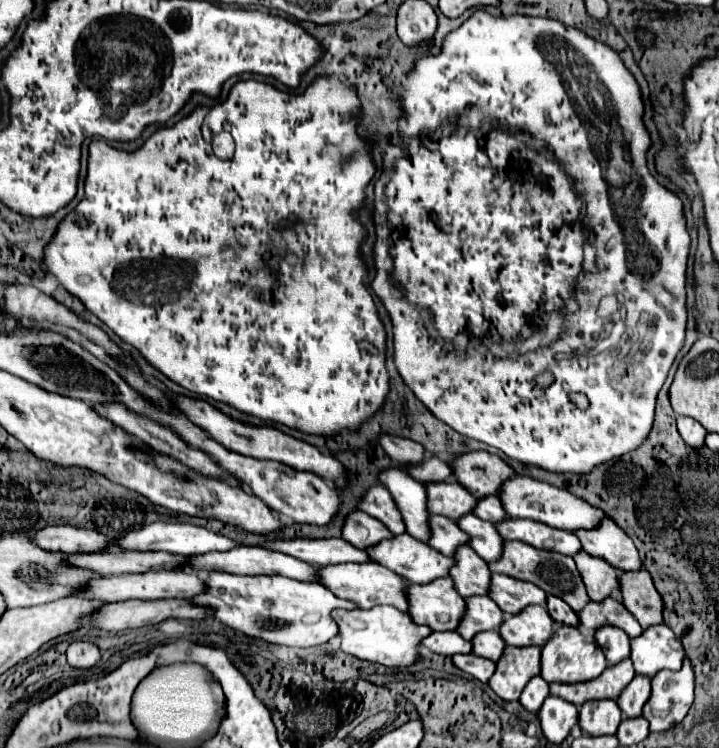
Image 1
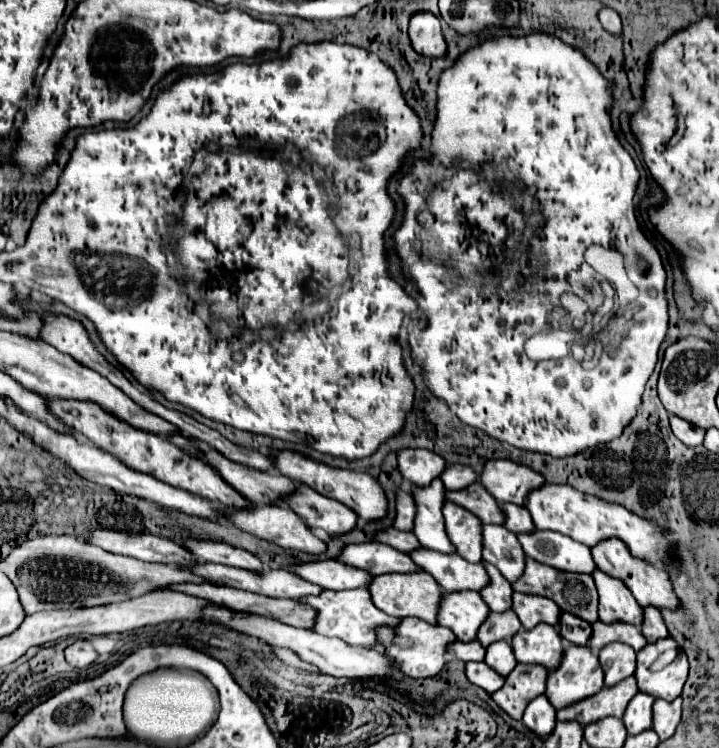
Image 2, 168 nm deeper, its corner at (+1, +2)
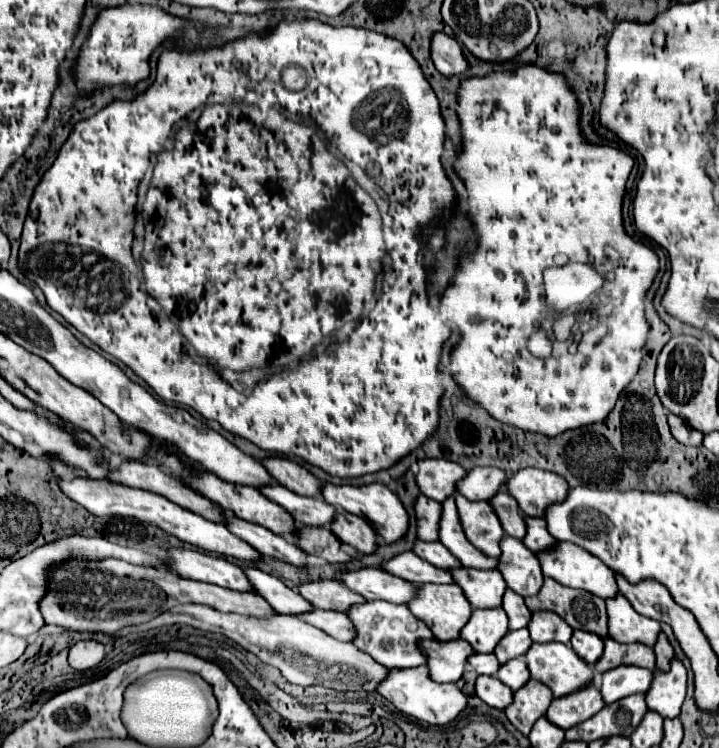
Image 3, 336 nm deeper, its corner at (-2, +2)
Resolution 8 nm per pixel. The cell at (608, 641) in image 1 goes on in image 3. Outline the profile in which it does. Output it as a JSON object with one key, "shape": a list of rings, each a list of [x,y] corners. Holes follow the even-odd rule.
{"shape":[[[619,666],[603,674],[601,696],[605,704],[613,704],[633,694],[647,694],[653,682],[653,672],[639,666]]]}

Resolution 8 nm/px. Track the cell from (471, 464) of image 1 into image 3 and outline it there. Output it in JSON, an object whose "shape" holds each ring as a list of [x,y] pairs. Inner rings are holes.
{"shape":[[[525,468],[507,480],[507,490],[515,496],[525,516],[543,518],[549,506],[567,498],[569,486],[559,474]]]}

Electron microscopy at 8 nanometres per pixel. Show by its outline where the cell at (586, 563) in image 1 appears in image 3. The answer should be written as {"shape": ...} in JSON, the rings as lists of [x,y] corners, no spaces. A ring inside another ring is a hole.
{"shape":[[[621,594],[607,600],[607,612],[609,612],[609,636],[613,640],[621,644],[641,642],[645,646],[655,646],[657,634],[661,632],[659,622],[653,622],[633,612],[633,606],[629,606],[629,602]]]}

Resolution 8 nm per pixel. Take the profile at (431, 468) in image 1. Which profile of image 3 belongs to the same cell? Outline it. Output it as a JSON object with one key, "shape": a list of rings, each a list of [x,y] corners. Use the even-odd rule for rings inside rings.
{"shape":[[[473,468],[459,484],[457,492],[469,500],[491,500],[507,482],[507,476],[499,468]]]}

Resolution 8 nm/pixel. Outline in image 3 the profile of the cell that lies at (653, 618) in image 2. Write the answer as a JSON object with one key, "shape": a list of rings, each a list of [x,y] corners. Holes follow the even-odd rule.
{"shape":[[[659,634],[655,644],[655,656],[657,656],[657,670],[669,670],[669,660],[673,660],[673,648],[665,634]]]}

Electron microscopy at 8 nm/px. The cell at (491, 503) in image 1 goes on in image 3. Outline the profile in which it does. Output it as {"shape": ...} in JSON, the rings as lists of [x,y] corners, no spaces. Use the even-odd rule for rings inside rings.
{"shape":[[[525,518],[527,522],[527,536],[523,538],[523,544],[539,554],[539,552],[545,552],[545,550],[551,550],[553,546],[557,546],[557,540],[547,532],[547,522],[543,518]]]}

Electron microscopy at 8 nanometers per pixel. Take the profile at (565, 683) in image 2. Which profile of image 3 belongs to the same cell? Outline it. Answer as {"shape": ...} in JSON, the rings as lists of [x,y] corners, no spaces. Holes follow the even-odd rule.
{"shape":[[[587,686],[585,690],[569,694],[567,698],[555,698],[547,710],[547,720],[557,728],[567,730],[589,720],[603,706],[605,702],[599,690],[595,686]]]}

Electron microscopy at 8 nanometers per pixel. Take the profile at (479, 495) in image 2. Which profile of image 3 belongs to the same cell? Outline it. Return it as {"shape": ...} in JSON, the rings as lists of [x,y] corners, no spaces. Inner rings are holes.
{"shape":[[[503,488],[489,502],[491,502],[491,506],[495,508],[495,512],[499,516],[505,534],[521,540],[525,536],[525,516],[521,514],[521,510],[517,506],[517,500],[509,494],[509,490]]]}

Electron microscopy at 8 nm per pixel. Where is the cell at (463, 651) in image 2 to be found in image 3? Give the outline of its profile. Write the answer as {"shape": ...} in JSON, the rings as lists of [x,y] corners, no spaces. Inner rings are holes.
{"shape":[[[473,654],[469,658],[469,664],[475,668],[477,674],[483,674],[483,676],[495,676],[495,672],[499,670],[499,662],[495,654]]]}

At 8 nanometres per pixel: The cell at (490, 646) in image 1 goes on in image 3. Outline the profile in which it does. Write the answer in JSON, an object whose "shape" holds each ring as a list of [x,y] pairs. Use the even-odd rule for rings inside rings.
{"shape":[[[515,658],[513,662],[507,662],[499,668],[497,678],[507,684],[511,690],[519,690],[521,686],[525,686],[525,682],[529,682],[531,674],[527,670],[527,664],[523,662],[523,658]]]}

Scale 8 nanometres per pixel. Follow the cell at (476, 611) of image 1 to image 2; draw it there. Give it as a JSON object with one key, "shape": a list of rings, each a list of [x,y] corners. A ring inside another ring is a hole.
{"shape":[[[506,610],[502,614],[490,612],[490,618],[486,618],[486,622],[482,622],[482,626],[478,628],[478,642],[482,646],[488,646],[496,640],[510,638],[520,630],[520,626],[522,624],[512,610]]]}

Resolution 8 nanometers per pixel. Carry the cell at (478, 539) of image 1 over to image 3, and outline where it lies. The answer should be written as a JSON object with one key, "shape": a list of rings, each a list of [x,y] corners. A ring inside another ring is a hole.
{"shape":[[[509,536],[501,540],[501,550],[499,572],[503,574],[507,586],[523,598],[537,594],[537,590],[543,586],[539,558],[521,540]]]}

